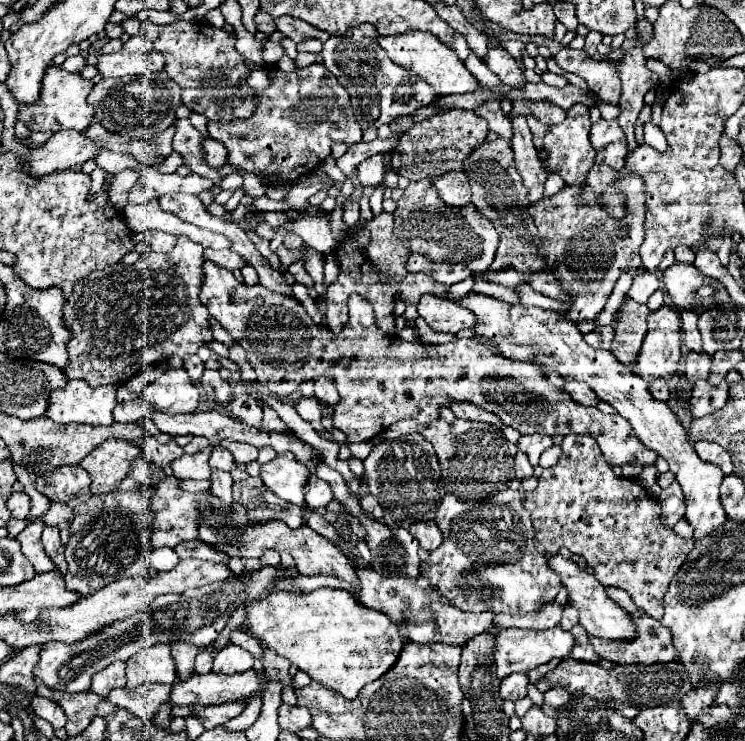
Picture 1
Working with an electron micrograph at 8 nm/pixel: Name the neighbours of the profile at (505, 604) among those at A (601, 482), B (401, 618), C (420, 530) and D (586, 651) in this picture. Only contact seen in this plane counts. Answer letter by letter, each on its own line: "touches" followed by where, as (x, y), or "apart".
A: touches (533, 527)
B: touches (451, 602)
C: touches (441, 535)
D: apart

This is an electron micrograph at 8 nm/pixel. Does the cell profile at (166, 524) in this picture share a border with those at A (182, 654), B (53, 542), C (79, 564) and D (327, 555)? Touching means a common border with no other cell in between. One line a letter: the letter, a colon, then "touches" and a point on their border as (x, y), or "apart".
A: apart
B: apart
C: touches (153, 523)
D: touches (198, 513)

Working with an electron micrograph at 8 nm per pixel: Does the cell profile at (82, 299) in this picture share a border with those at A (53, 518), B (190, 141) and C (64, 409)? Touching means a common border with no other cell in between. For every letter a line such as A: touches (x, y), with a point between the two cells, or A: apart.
A: apart
B: apart
C: touches (90, 384)

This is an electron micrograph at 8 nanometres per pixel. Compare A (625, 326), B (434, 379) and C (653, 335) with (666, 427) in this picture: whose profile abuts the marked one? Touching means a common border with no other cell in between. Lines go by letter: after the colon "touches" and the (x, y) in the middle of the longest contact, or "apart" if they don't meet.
A: touches (619, 360)
B: touches (635, 434)
C: touches (639, 376)

